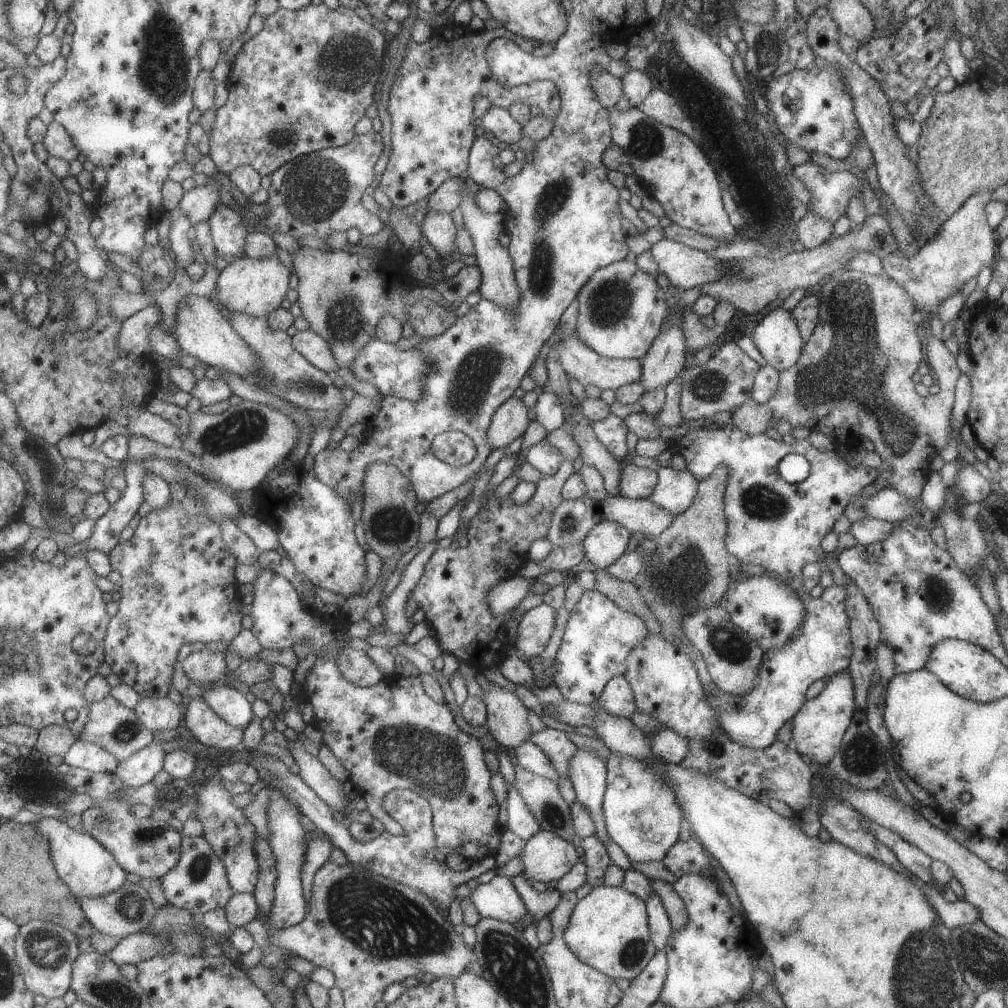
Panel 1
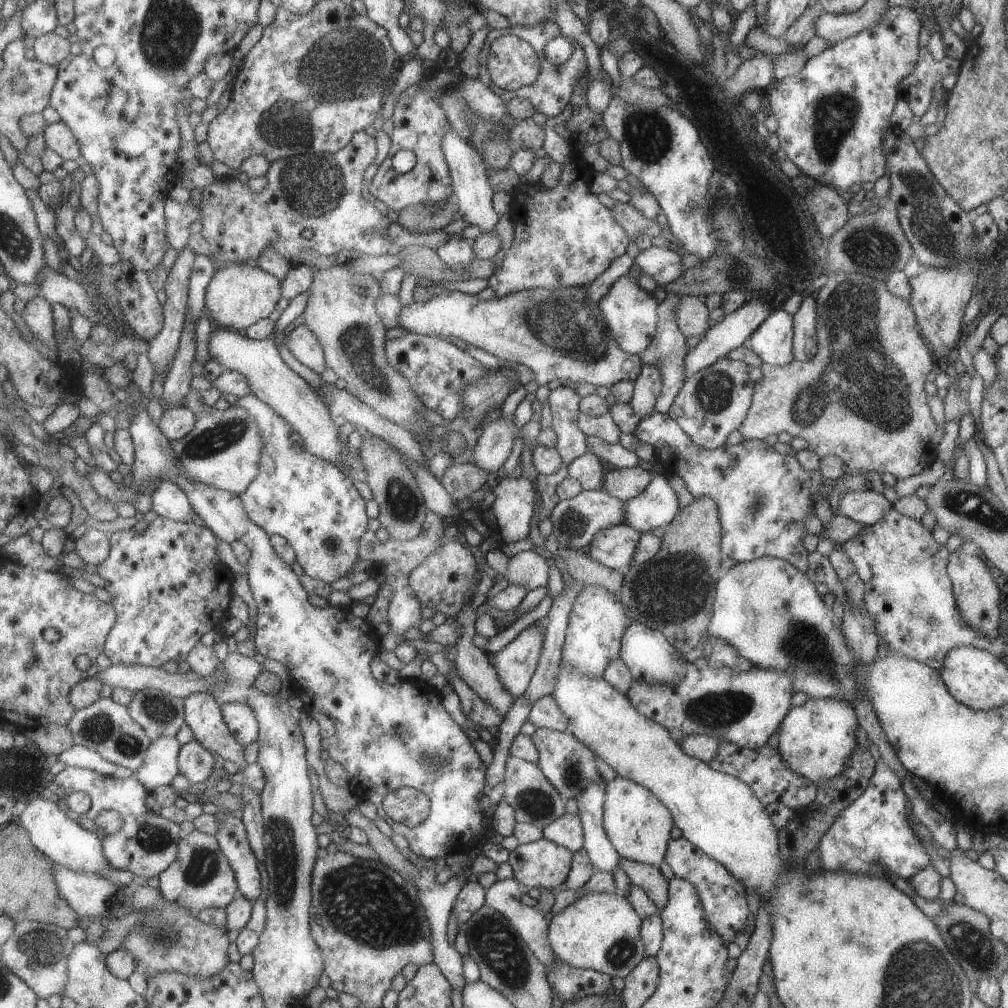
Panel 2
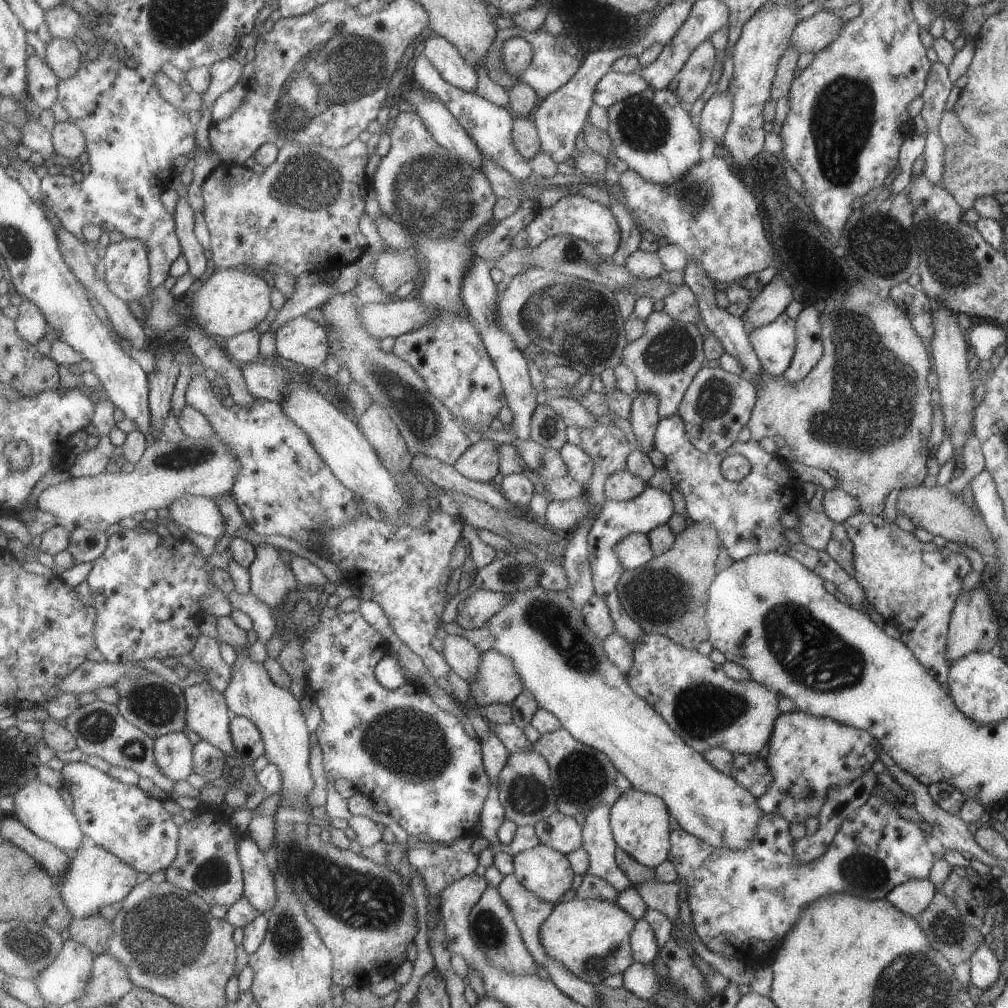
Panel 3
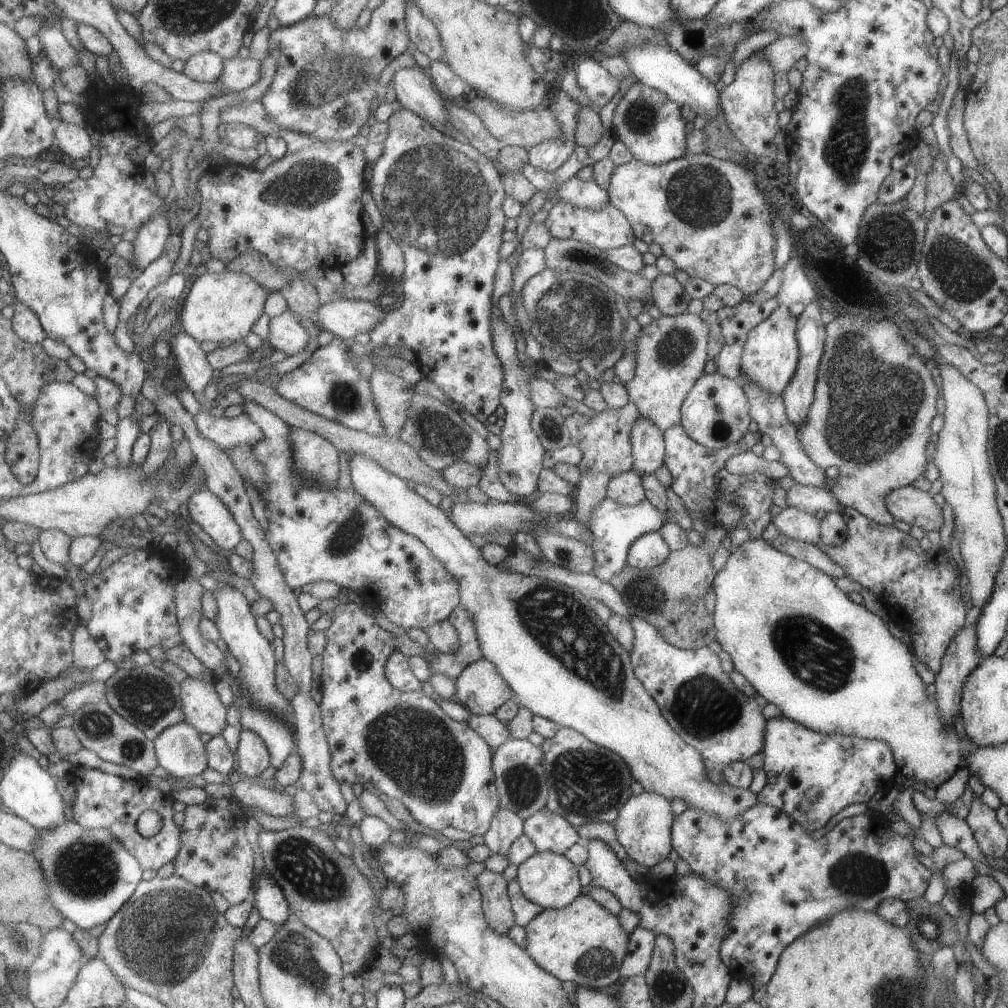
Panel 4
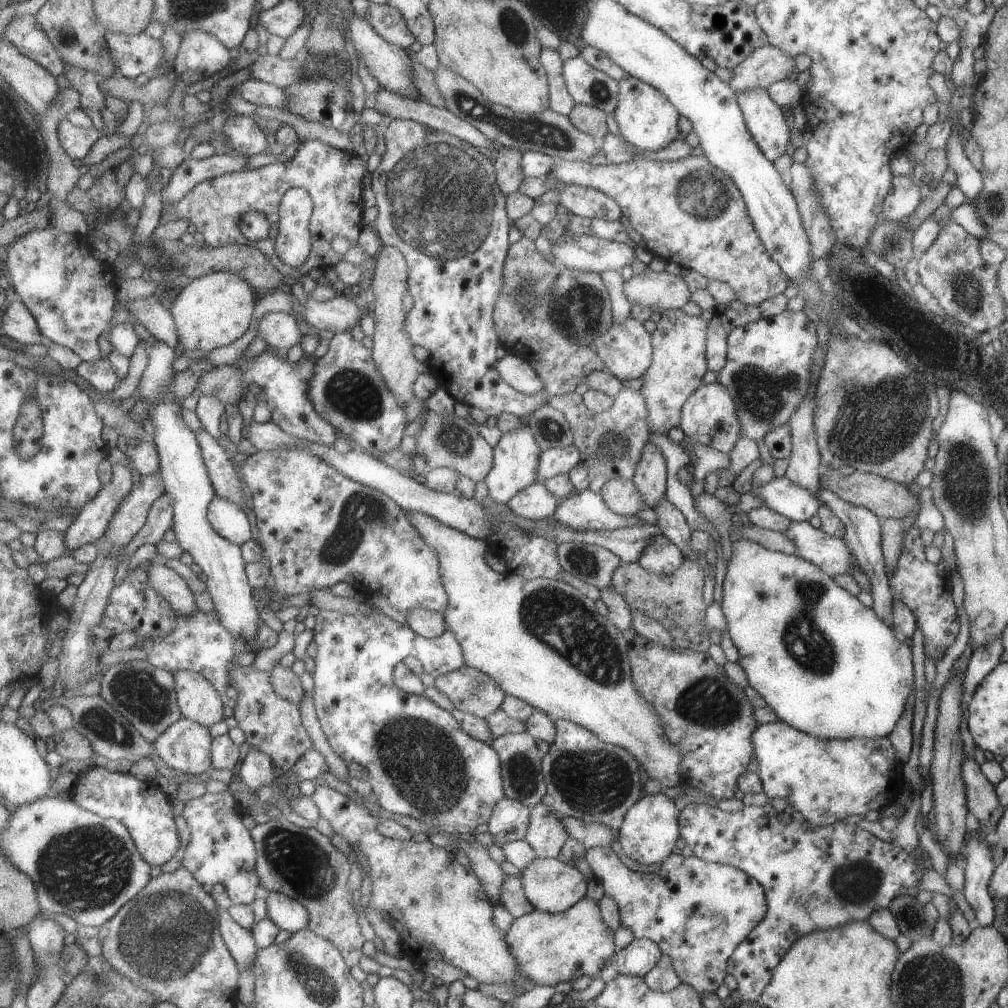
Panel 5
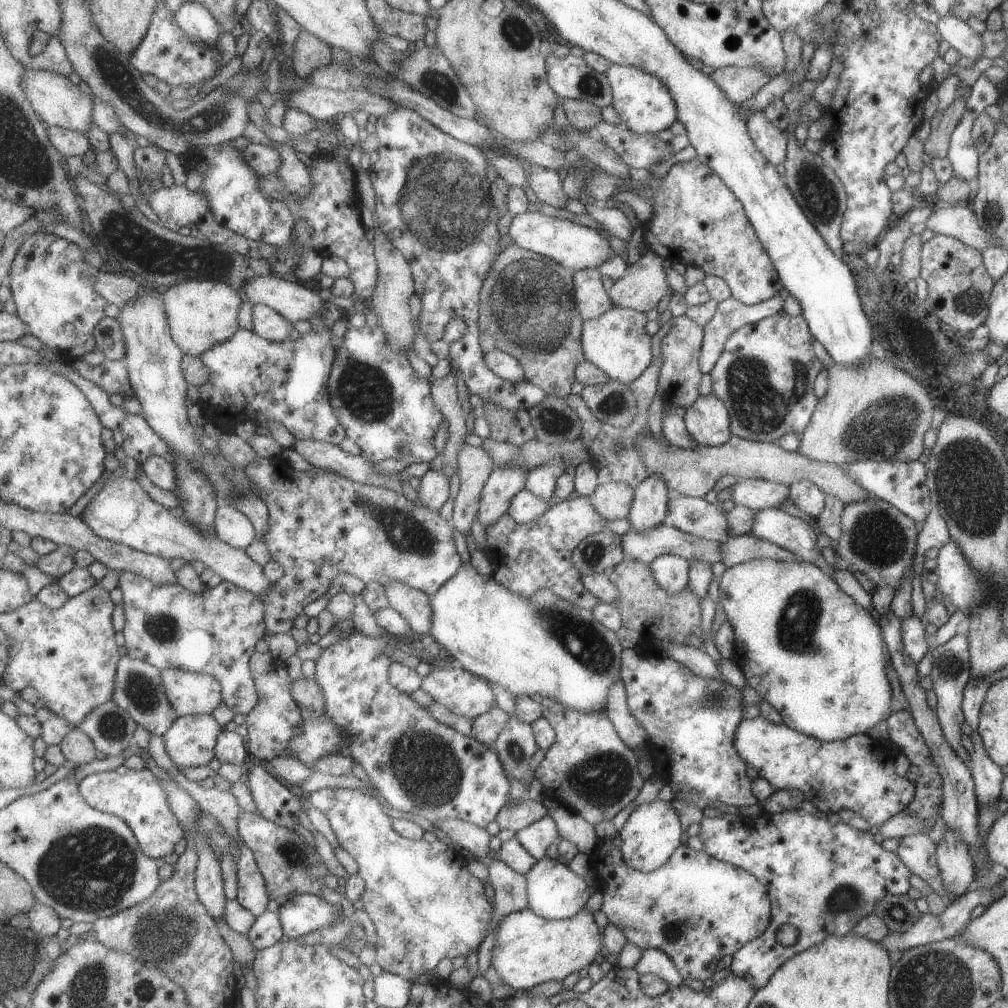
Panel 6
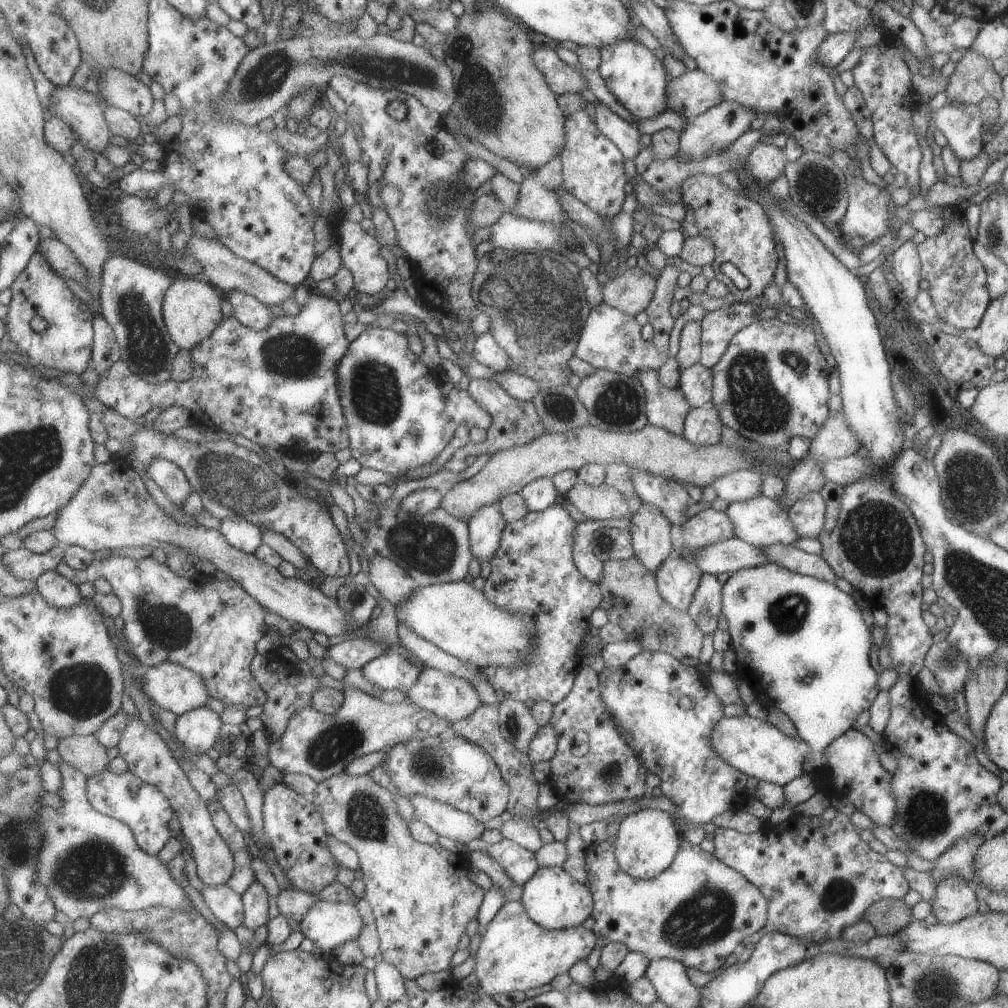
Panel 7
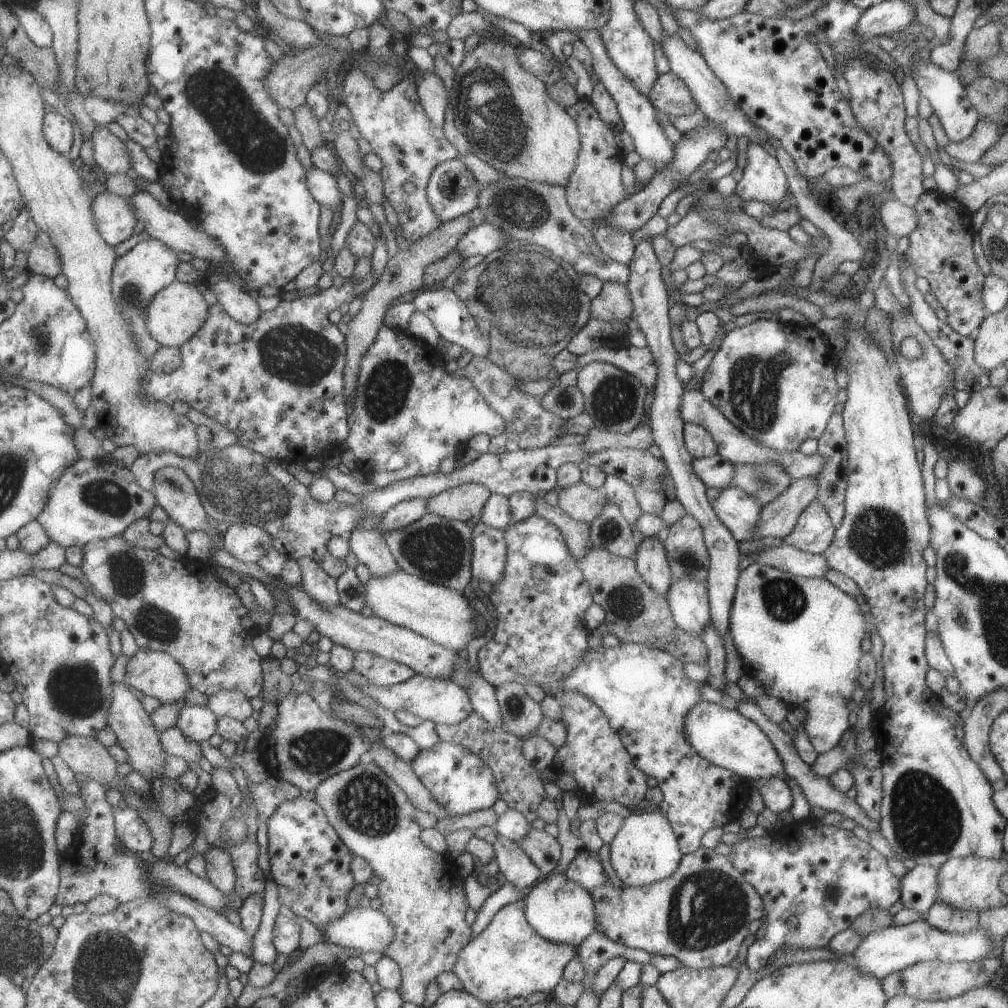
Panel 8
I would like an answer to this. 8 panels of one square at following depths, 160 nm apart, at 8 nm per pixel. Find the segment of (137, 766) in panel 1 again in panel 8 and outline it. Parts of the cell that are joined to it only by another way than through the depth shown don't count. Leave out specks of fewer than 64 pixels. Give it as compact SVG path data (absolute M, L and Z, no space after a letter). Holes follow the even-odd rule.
M187 704L180 712L177 725L189 740L201 744L218 732L219 719L220 716L208 706Z

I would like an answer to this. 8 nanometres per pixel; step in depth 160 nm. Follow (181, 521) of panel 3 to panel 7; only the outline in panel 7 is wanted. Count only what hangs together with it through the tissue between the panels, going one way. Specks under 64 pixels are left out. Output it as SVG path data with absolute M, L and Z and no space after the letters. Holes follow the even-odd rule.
M239 515L222 519L219 529L235 548L248 553L254 553L264 543L262 528Z

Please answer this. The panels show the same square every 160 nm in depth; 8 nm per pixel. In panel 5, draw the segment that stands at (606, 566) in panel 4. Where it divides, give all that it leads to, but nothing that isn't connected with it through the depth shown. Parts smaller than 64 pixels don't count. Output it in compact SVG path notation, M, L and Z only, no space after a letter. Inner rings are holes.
M586 489L575 492L561 501L555 514L551 516L553 522L559 526L571 526L571 530L612 530L644 524L637 516L623 516L615 514L602 500L600 494Z

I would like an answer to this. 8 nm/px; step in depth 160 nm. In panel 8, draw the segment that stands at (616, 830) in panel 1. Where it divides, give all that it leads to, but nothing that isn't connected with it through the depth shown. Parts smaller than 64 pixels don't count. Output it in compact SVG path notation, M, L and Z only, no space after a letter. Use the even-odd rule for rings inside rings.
M655 810L630 814L610 842L610 865L625 887L648 885L674 872L682 857L677 839L665 815Z

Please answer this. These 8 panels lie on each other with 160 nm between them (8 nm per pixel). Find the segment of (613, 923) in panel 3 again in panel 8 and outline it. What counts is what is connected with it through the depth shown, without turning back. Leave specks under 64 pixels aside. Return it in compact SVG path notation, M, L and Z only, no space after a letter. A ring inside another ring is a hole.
M519 899L501 907L488 926L472 939L462 950L453 973L461 980L463 989L483 1002L508 1001L522 996L527 998L535 992L553 995L554 988L564 978L566 966L576 957L576 946L567 943L548 941L534 926L530 925L526 915L525 899Z

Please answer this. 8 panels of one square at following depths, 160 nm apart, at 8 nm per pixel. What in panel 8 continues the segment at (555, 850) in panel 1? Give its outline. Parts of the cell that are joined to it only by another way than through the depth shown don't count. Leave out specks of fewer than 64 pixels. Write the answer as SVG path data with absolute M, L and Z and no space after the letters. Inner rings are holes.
M556 873L539 881L524 898L527 920L535 930L548 941L575 945L591 932L597 924L594 911L594 899L579 883L571 880L566 873Z

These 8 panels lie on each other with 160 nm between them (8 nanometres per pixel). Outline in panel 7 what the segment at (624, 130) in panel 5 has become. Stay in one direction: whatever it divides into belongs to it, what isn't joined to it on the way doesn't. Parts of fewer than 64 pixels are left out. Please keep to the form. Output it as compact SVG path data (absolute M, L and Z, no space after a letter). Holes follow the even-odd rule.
M633 39L615 42L611 46L601 46L599 50L598 73L604 80L606 89L636 120L655 118L662 112L670 110L666 95L667 80L665 80L664 68L661 62L651 54L652 51Z

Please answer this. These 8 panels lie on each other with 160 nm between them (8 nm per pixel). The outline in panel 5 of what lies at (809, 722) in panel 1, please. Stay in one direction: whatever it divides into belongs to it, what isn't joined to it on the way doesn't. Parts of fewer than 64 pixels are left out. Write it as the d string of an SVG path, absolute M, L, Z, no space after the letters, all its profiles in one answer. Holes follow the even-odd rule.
M777 720L769 724L757 724L749 736L752 757L759 763L759 779L762 791L769 799L785 799L793 808L813 826L826 826L842 821L849 815L864 818L871 810L879 812L883 806L889 806L898 800L905 782L902 776L902 764L895 760L893 748L887 737L853 739L819 739L795 730Z

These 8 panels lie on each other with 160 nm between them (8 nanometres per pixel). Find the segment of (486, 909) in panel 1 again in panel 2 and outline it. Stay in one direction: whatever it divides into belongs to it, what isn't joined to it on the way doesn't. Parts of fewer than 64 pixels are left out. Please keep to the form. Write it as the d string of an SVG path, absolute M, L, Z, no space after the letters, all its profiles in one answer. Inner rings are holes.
M515 878L499 879L491 888L487 889L486 906L495 908L497 912L501 912L502 916L509 918L509 922L513 924L516 933L518 933L527 946L535 952L536 958L539 958L539 962L547 968L548 974L551 974L551 970L555 970L555 952L549 940L551 917L547 913L539 912L537 908L527 906L527 904L523 902L525 892L526 889L519 880Z

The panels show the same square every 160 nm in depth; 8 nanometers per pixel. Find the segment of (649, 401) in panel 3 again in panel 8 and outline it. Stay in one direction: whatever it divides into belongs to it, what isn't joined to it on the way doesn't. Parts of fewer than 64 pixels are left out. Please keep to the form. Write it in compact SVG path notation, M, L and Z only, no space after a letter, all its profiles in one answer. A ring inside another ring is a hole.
M660 535L641 537L640 542L637 542L635 554L634 561L641 578L652 591L666 597L671 576Z

